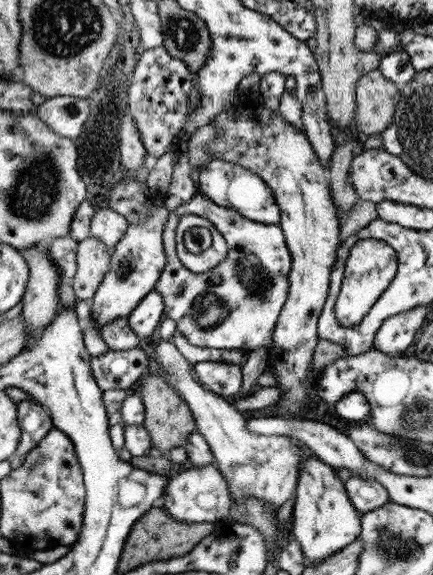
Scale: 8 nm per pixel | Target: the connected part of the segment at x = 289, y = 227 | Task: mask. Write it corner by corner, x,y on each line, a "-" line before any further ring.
236,91
236,100
229,108
218,112
211,123
218,130
218,136
208,144
206,153
212,160
237,164
259,176
269,186
280,207
278,226
290,251
292,265
287,301
278,317
269,346
268,368
276,374
276,386
282,392
280,400
275,403
276,416
303,419
313,387
306,380
320,339
318,319
328,297
331,271
341,240
341,220
333,210
327,170
319,164
320,160
307,135
289,124
278,110
265,107
258,97

